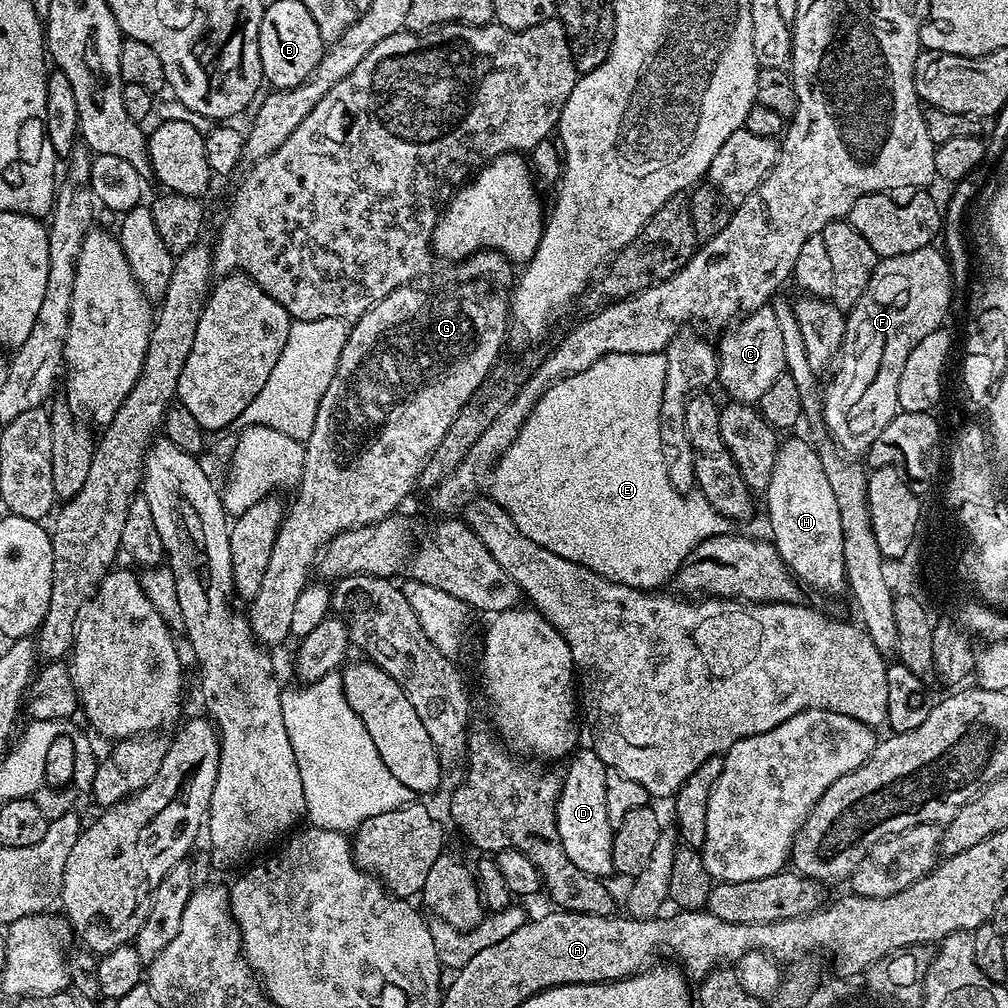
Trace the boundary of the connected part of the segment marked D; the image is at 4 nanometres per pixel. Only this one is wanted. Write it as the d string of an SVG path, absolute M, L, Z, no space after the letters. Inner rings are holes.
M591 750L577 751L567 764L564 785L556 803L556 825L558 838L562 840L562 850L566 850L566 858L570 858L578 870L597 878L612 876L614 826L610 822L610 814L606 814L606 774L609 769L600 761L598 754Z

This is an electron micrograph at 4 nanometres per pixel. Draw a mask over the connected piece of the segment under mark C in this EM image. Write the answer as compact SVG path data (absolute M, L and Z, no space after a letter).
M770 304L745 315L741 322L735 323L722 334L725 335L721 344L718 344L720 362L717 381L732 396L730 398L733 401L753 405L759 403L776 378L785 373L784 343Z

